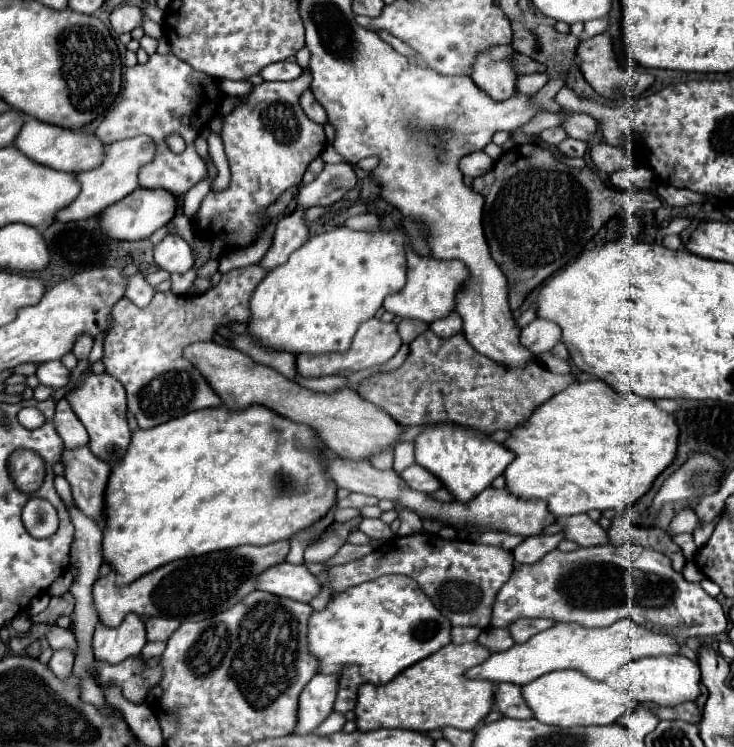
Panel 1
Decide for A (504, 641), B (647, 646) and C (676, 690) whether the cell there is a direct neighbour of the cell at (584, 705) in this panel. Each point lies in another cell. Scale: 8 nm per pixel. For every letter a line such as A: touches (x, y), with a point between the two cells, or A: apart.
A: apart
B: touches (564, 669)
C: touches (621, 691)

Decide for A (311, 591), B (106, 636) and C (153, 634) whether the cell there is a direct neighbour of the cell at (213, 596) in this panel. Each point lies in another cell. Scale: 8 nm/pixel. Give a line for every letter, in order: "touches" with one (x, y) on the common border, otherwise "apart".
A: touches (266, 570)
B: touches (122, 620)
C: touches (165, 617)

